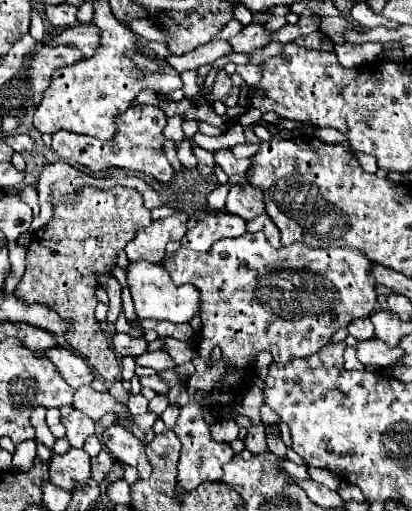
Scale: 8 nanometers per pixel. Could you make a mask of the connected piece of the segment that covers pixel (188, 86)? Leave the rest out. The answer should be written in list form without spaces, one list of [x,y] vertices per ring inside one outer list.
[[[188,70],[182,76],[182,92],[186,98],[196,96],[196,70]]]

